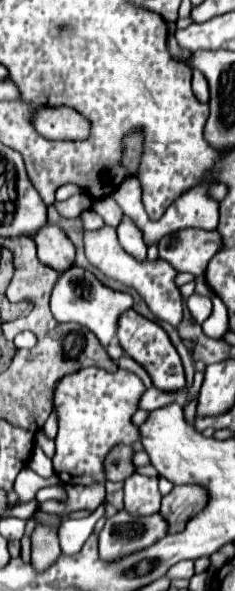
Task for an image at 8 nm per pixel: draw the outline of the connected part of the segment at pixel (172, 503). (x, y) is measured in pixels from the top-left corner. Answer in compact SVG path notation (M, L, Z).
M177 485L163 497L161 513L169 523L169 533L185 529L187 521L201 513L209 501L209 495L199 485Z

